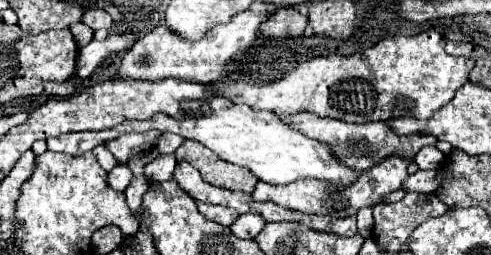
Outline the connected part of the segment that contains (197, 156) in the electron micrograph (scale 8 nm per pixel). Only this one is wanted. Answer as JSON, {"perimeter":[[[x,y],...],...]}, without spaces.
{"perimeter":[[[190,139],[184,141],[184,145],[178,147],[174,157],[178,163],[186,161],[186,163],[194,165],[200,171],[202,179],[216,187],[224,187],[224,189],[232,189],[232,191],[240,189],[240,191],[252,193],[258,183],[258,179],[252,175],[252,171],[220,159],[216,153],[208,151],[198,141],[190,141]]]}

